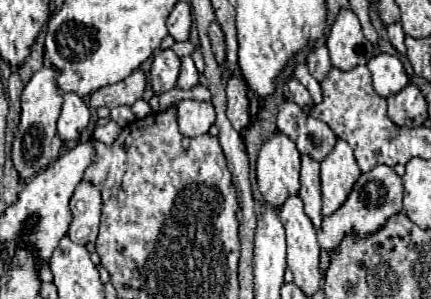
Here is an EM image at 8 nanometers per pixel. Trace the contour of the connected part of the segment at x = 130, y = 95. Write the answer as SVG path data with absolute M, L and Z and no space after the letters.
M135 69L127 79L113 83L113 85L105 85L101 89L97 89L91 95L89 105L91 107L119 107L119 105L133 105L137 99L143 97L143 91L147 87L147 77L141 69Z

